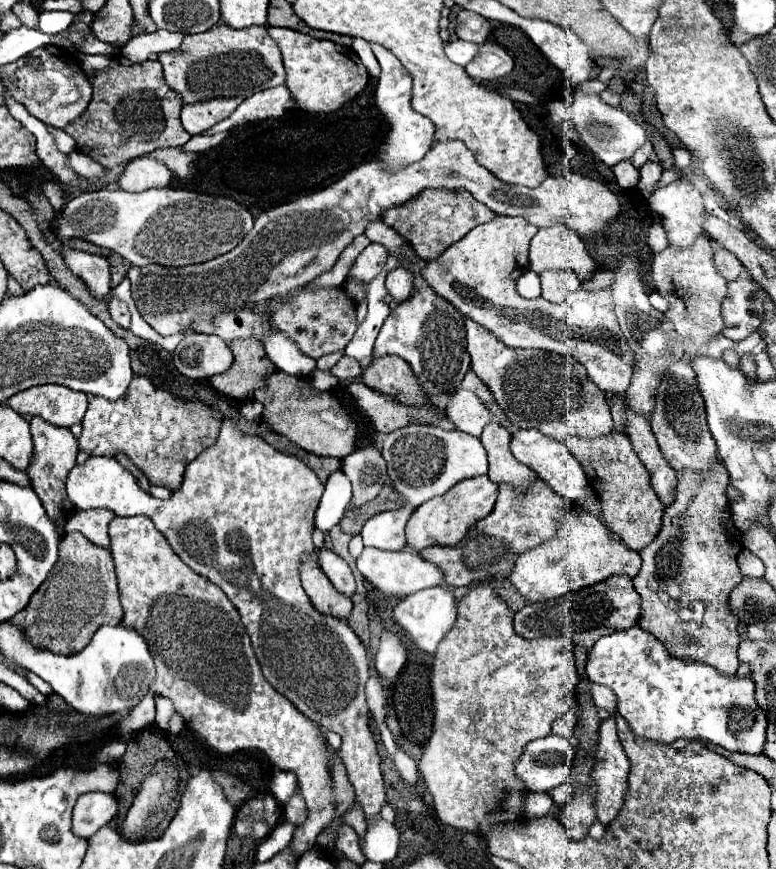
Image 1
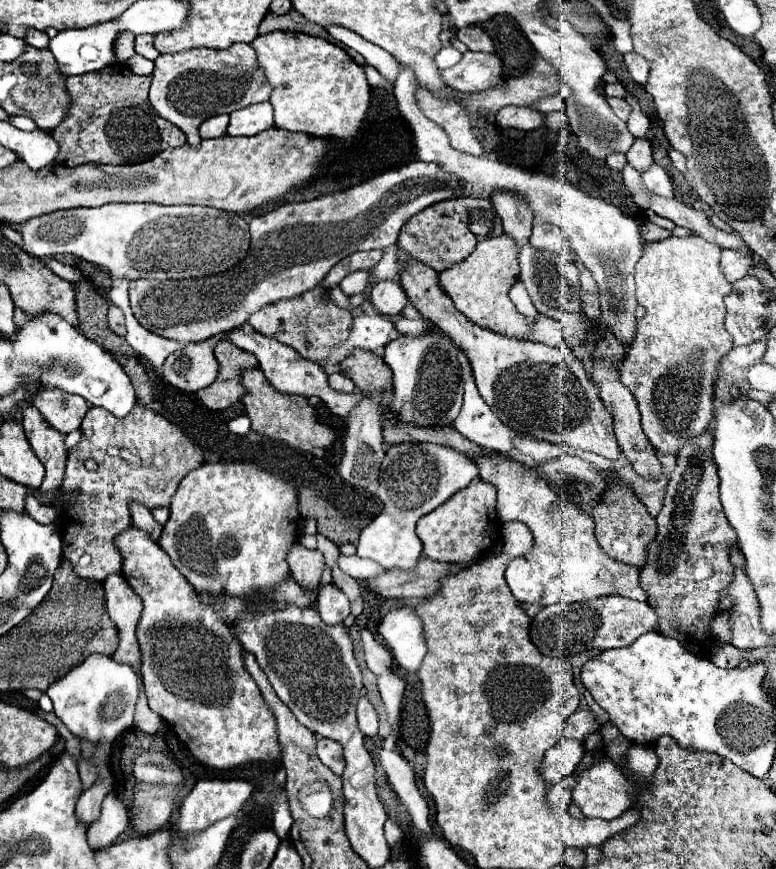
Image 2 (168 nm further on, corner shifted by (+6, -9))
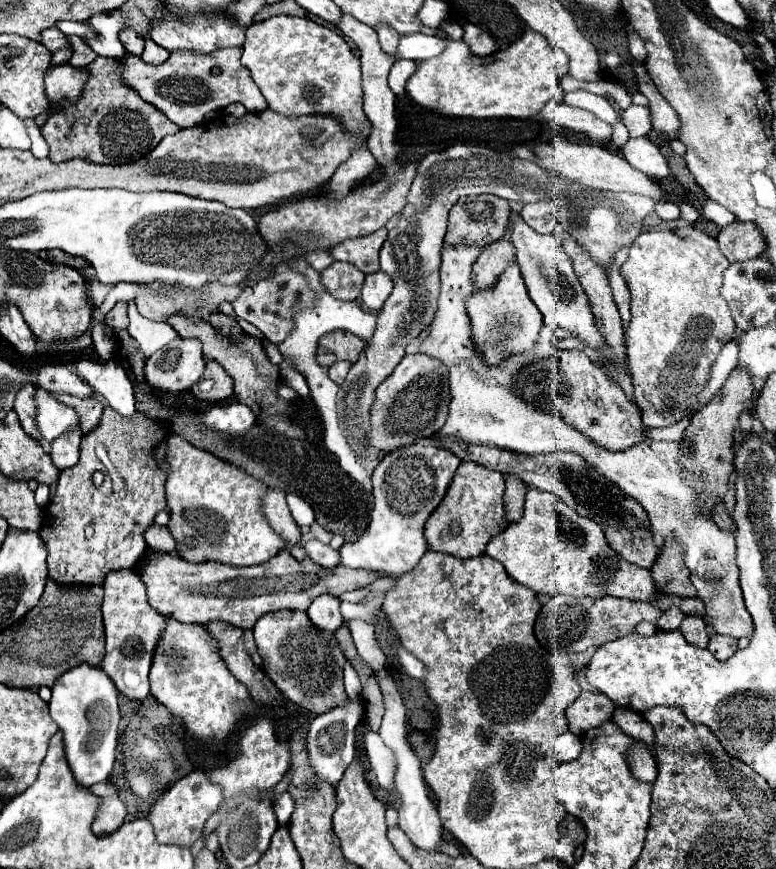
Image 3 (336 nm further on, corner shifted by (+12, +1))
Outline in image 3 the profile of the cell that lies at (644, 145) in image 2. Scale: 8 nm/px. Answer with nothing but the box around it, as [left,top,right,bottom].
[622,105,652,139]

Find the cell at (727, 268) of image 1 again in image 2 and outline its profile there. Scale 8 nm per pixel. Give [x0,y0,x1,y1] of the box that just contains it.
[720,249,754,283]

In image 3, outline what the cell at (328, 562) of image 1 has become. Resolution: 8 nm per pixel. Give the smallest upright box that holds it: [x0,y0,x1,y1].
[308,595,342,631]

